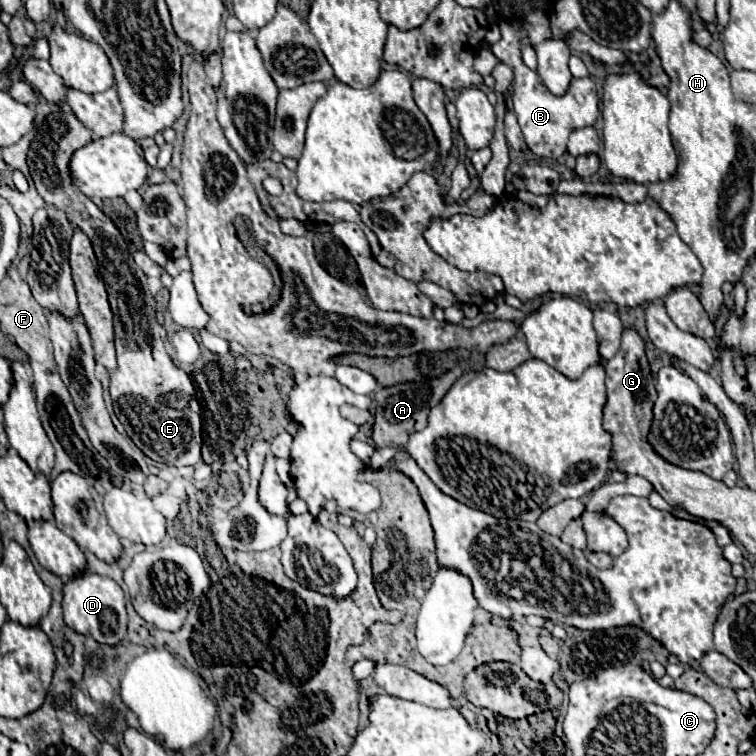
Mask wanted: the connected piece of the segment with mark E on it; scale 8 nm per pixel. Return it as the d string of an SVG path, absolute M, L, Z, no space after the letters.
M68 110L48 114L36 132L38 134L34 136L28 150L28 166L36 190L48 204L62 208L72 224L88 234L100 264L100 274L106 282L110 306L114 312L118 354L118 368L110 376L114 414L124 424L126 434L132 438L132 442L148 458L168 466L194 466L200 462L202 448L200 404L196 400L194 384L184 370L174 366L164 348L164 328L156 320L154 298L148 292L148 286L144 286L142 274L138 272L138 266L128 252L126 240L112 224L112 220L70 180L68 160L74 150L94 140L94 132L88 130Z

